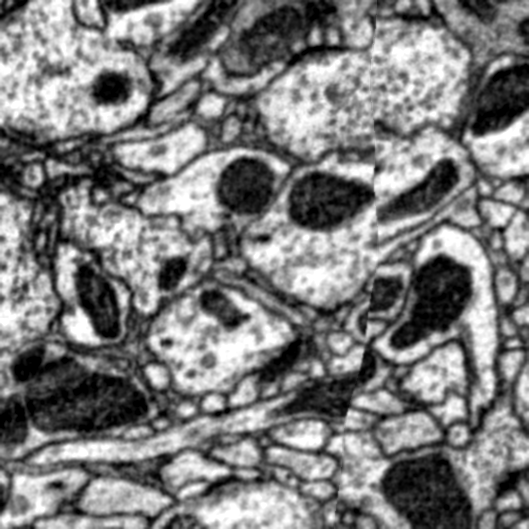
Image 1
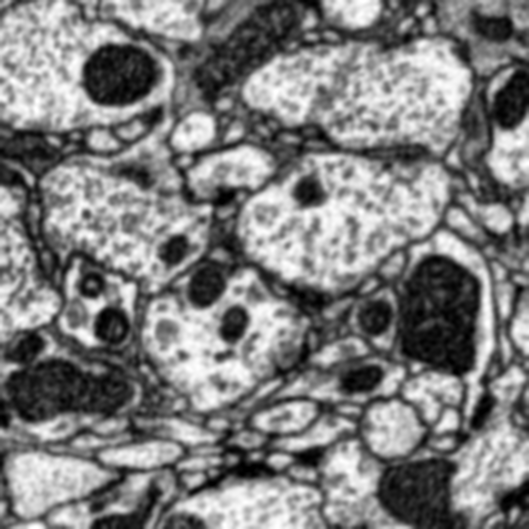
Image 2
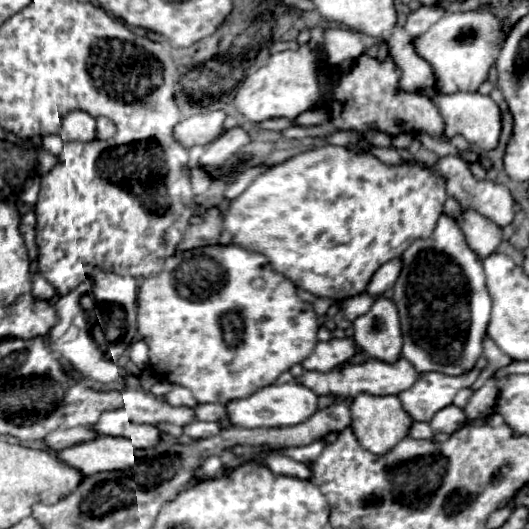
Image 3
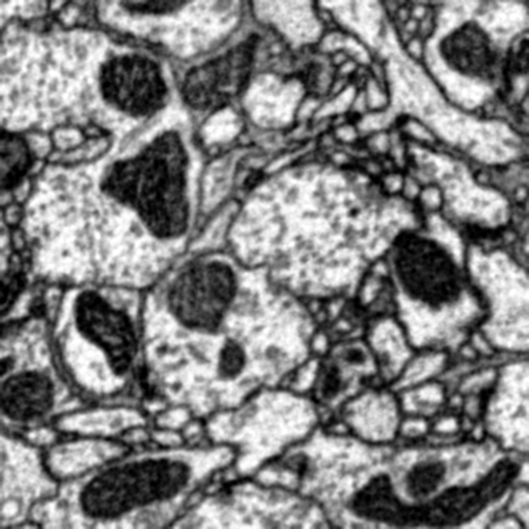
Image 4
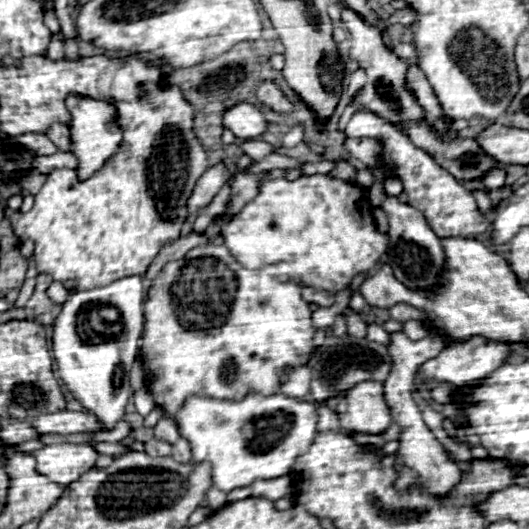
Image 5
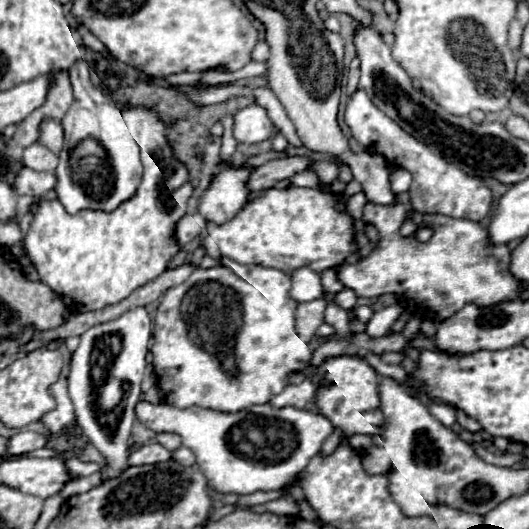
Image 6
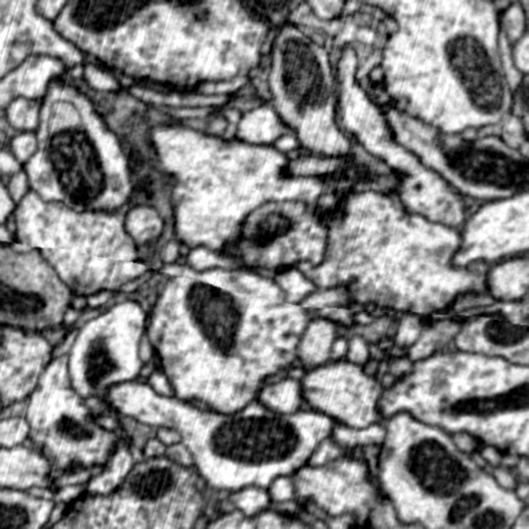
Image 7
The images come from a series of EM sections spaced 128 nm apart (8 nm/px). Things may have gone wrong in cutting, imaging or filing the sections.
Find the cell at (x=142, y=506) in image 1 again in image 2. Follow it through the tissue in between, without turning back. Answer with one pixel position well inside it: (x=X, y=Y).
(x=37, y=481)

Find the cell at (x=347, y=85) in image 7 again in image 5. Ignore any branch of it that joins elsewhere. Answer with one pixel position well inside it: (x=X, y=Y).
(x=449, y=210)

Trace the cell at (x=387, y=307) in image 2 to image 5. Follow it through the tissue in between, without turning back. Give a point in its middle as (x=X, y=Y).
(x=421, y=459)

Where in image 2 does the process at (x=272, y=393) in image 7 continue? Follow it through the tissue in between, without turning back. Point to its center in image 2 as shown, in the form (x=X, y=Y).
(x=344, y=349)

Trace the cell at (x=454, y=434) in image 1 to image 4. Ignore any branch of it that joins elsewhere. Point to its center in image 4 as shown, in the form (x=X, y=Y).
(x=414, y=428)

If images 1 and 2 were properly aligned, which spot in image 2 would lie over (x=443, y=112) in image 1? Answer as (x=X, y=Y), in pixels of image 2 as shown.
(x=442, y=125)

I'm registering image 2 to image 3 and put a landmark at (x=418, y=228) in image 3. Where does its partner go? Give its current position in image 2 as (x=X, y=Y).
(x=410, y=230)

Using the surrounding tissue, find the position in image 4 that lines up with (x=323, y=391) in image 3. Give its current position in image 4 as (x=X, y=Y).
(x=323, y=395)

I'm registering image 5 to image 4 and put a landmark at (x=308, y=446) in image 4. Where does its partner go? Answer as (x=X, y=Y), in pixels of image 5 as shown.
(x=307, y=447)

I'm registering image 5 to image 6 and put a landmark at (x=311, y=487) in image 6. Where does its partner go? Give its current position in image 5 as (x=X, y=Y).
(x=302, y=480)

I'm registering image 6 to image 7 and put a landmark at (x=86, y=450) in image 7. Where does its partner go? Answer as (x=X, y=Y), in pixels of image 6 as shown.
(x=84, y=460)

